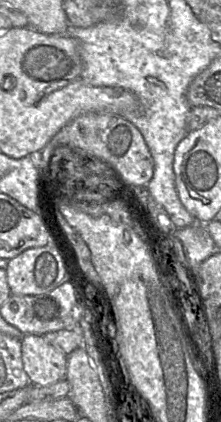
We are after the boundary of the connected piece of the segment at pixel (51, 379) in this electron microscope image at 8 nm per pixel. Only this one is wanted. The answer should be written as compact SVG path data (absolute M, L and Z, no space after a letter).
M28 334L21 339L22 363L34 386L48 386L65 378L67 357L47 343L43 336Z

